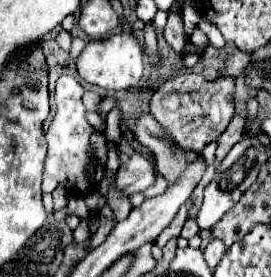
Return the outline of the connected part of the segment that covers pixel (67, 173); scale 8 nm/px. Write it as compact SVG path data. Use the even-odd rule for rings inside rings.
M63 75L57 81L57 115L47 131L47 159L45 159L45 171L53 175L61 187L69 189L71 193L85 193L91 187L87 165L93 159L93 145L91 145L91 133L93 127L85 119L85 107L83 107L83 87L69 75Z

